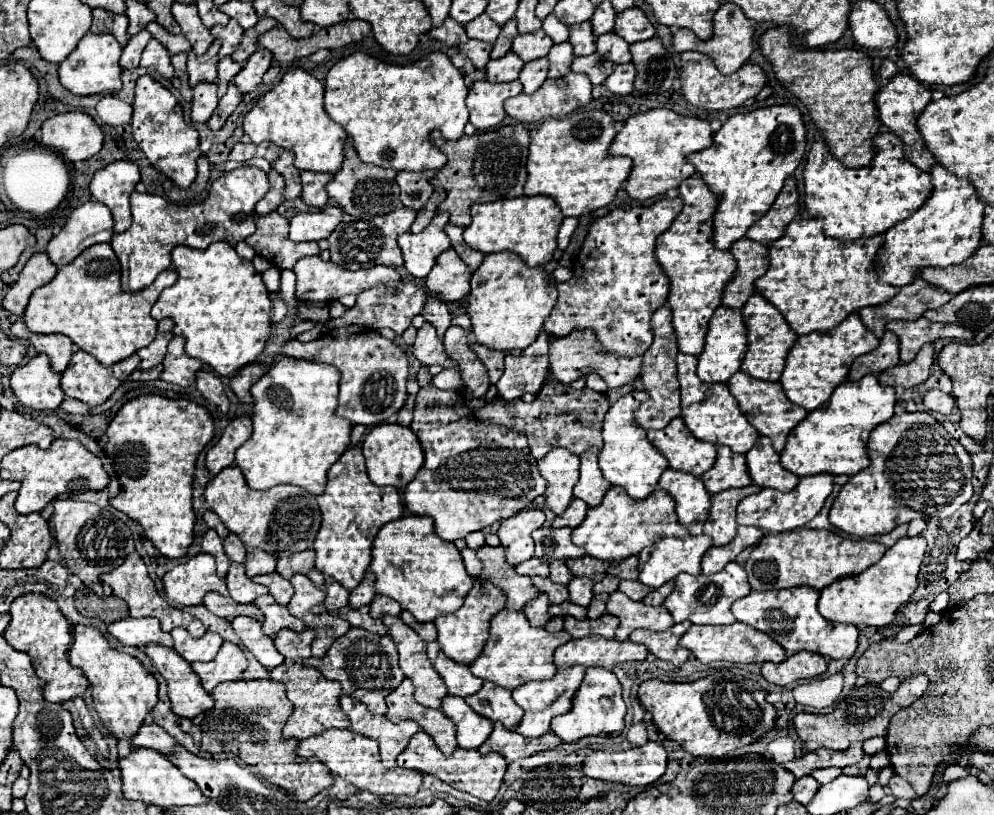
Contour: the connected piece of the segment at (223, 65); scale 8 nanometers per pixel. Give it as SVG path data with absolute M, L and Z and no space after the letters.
M224 56L220 62L218 62L218 82L222 84L230 84L232 78L242 70L242 64L234 62L230 56Z

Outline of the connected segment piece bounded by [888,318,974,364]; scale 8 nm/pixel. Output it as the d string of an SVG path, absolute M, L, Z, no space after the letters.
M926 318L914 320L914 322L892 322L888 324L888 330L892 330L900 338L900 360L904 364L912 362L918 350L926 342L936 342L938 338L952 338L952 340L972 340L974 332L960 328L956 324L936 324Z

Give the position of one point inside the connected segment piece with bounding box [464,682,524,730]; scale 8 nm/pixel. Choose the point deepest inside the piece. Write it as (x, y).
(493, 702)

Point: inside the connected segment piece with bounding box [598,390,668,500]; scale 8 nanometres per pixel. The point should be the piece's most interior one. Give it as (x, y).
(627, 459)

